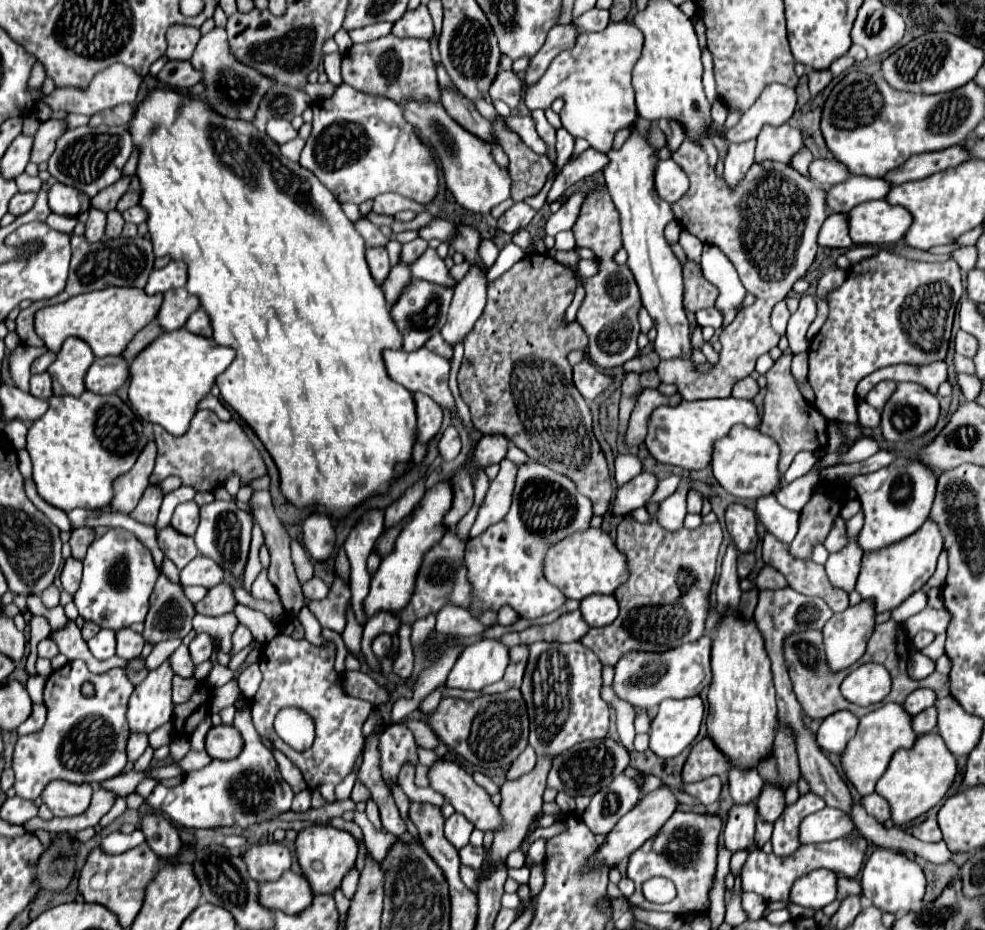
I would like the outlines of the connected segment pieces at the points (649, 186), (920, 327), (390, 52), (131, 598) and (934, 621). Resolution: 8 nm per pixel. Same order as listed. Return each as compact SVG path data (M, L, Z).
M636 119L626 143L618 151L608 153L610 163L604 169L604 177L608 193L620 213L622 243L628 251L626 265L638 283L642 305L648 309L658 331L654 341L656 353L660 359L690 359L690 327L682 305L682 265L664 237L664 227L674 219L674 215L670 203L662 201L654 191L654 167L658 159L654 157L654 149L644 139L648 127L650 123L646 119Z
M880 251L870 259L864 259L848 269L846 281L828 293L826 301L830 307L828 319L810 341L810 385L816 393L814 407L830 421L856 423L856 385L866 375L896 363L930 363L946 357L952 319L956 303L964 287L960 281L960 267L952 259L944 263L924 263L896 257L888 251Z
M386 35L364 45L352 45L342 61L342 79L354 89L370 95L384 95L396 103L406 95L414 95L418 99L440 99L436 69L426 39L400 39L396 35Z
M108 529L102 537L94 539L84 557L84 575L74 605L86 621L94 621L104 629L122 629L136 621L144 621L148 613L148 597L158 579L150 549L126 529Z
M926 607L926 609L920 611L918 615L910 617L910 619L904 623L904 627L906 627L908 637L912 639L912 637L914 637L918 631L922 631L922 629L928 629L928 631L932 631L932 633L946 633L948 623L950 623L950 613L948 613L946 609L936 611L936 609Z

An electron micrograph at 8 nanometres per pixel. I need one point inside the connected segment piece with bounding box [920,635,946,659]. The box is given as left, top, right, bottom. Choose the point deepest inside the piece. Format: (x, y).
(934, 650)

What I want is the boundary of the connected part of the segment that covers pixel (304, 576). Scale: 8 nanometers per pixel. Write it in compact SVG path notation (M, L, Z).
M292 541L292 561L294 561L300 585L304 585L306 581L310 581L312 579L312 563L308 559L306 549L298 541Z

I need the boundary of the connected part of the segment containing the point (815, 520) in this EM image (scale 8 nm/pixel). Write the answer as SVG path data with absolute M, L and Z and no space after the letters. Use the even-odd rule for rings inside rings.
M826 481L820 483L820 489L816 489L810 497L810 501L806 503L806 507L800 511L800 527L798 527L798 535L794 537L794 541L788 545L790 555L794 555L796 559L812 559L812 549L818 543L824 543L834 521L840 517L840 509L846 505L848 501L848 485L842 481Z

